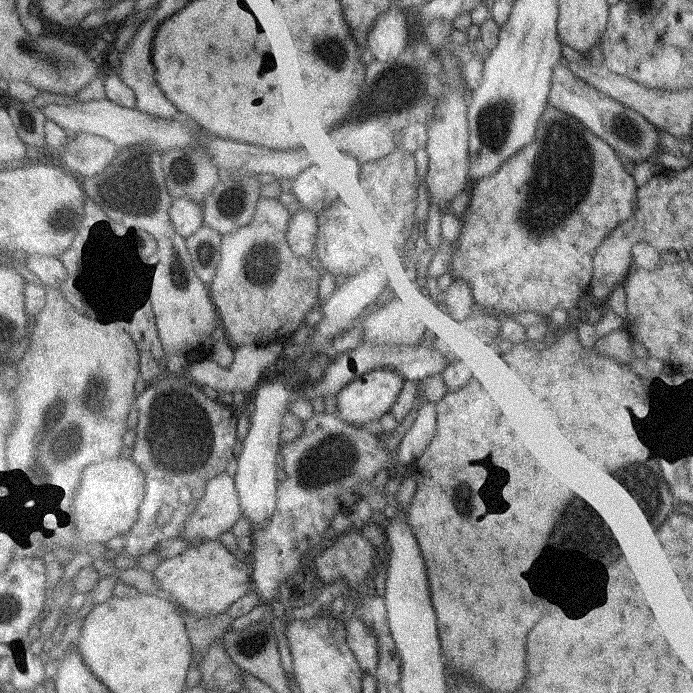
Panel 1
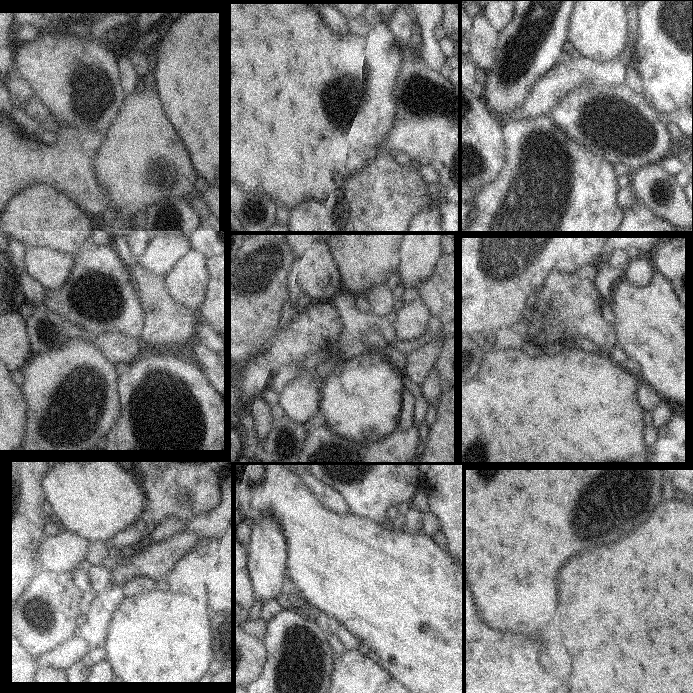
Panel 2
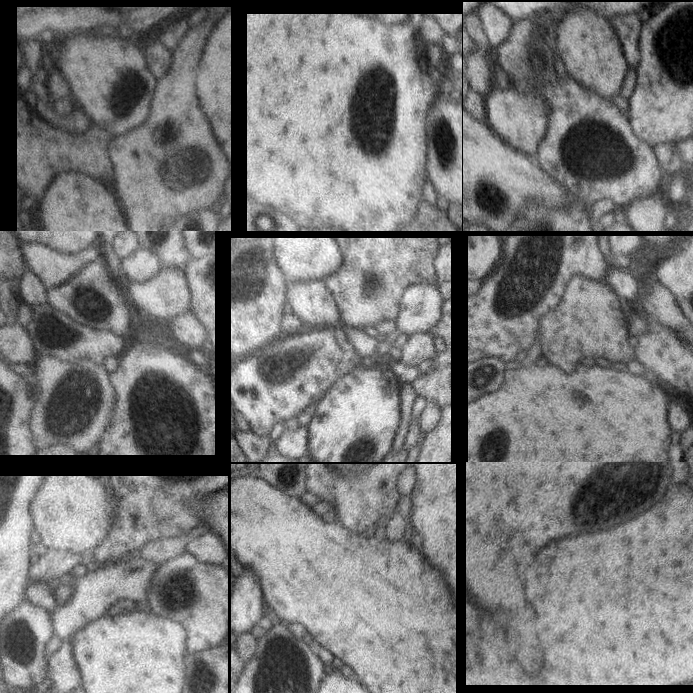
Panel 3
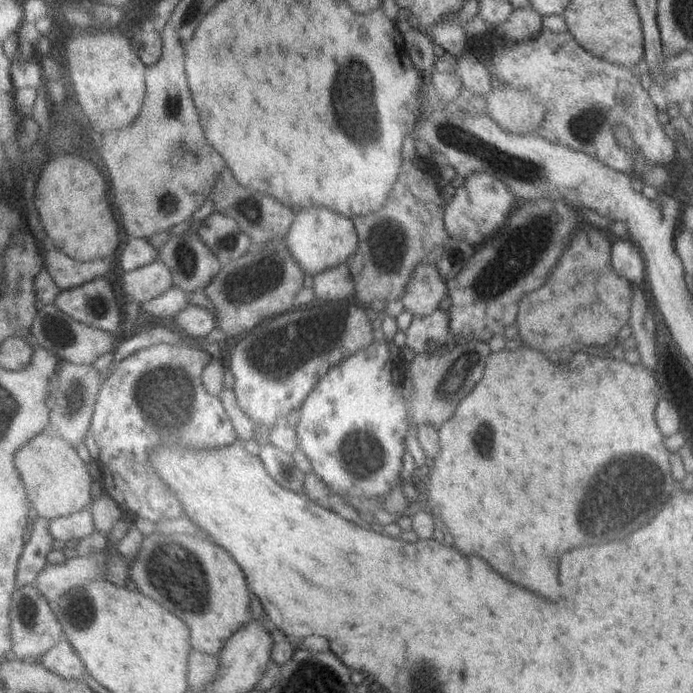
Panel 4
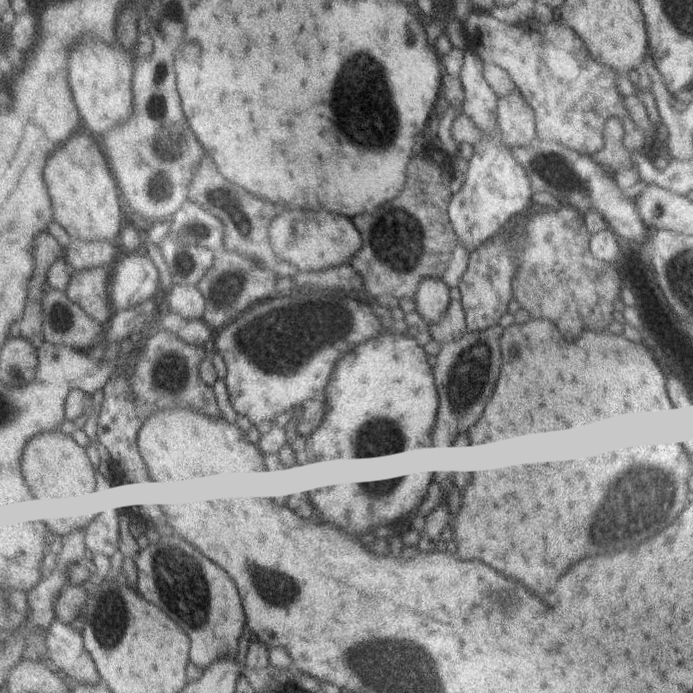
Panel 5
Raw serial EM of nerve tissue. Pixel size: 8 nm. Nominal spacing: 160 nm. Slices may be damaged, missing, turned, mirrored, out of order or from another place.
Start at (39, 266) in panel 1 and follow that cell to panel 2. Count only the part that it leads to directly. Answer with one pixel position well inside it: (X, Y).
(52, 269)

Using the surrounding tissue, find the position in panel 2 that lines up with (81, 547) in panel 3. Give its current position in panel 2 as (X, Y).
(99, 528)

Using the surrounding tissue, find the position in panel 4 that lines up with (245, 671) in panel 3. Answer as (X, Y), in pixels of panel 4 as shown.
(263, 689)

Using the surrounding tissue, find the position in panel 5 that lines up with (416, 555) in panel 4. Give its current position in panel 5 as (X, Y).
(413, 561)

